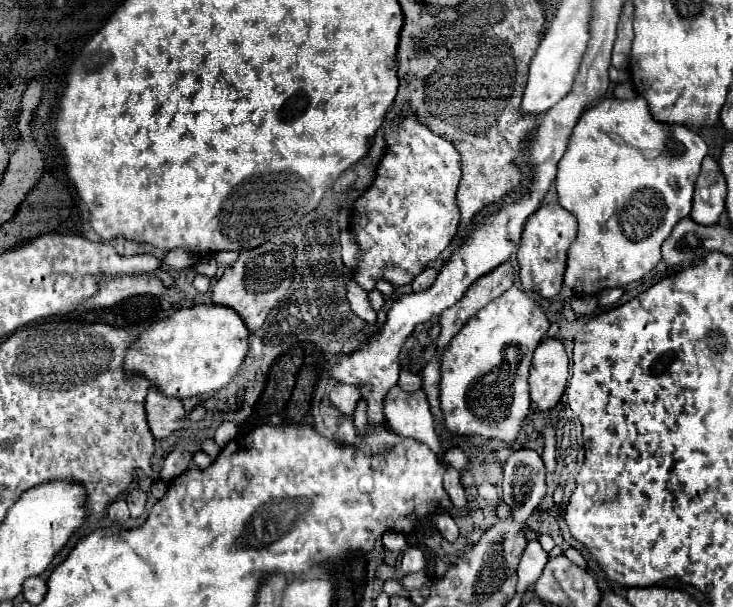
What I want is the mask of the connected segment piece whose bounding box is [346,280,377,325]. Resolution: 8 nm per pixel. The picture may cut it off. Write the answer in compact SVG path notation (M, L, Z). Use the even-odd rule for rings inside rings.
M354 280L349 281L346 289L347 299L349 300L353 312L365 320L369 325L376 325L377 315L370 306L368 292L360 288Z

